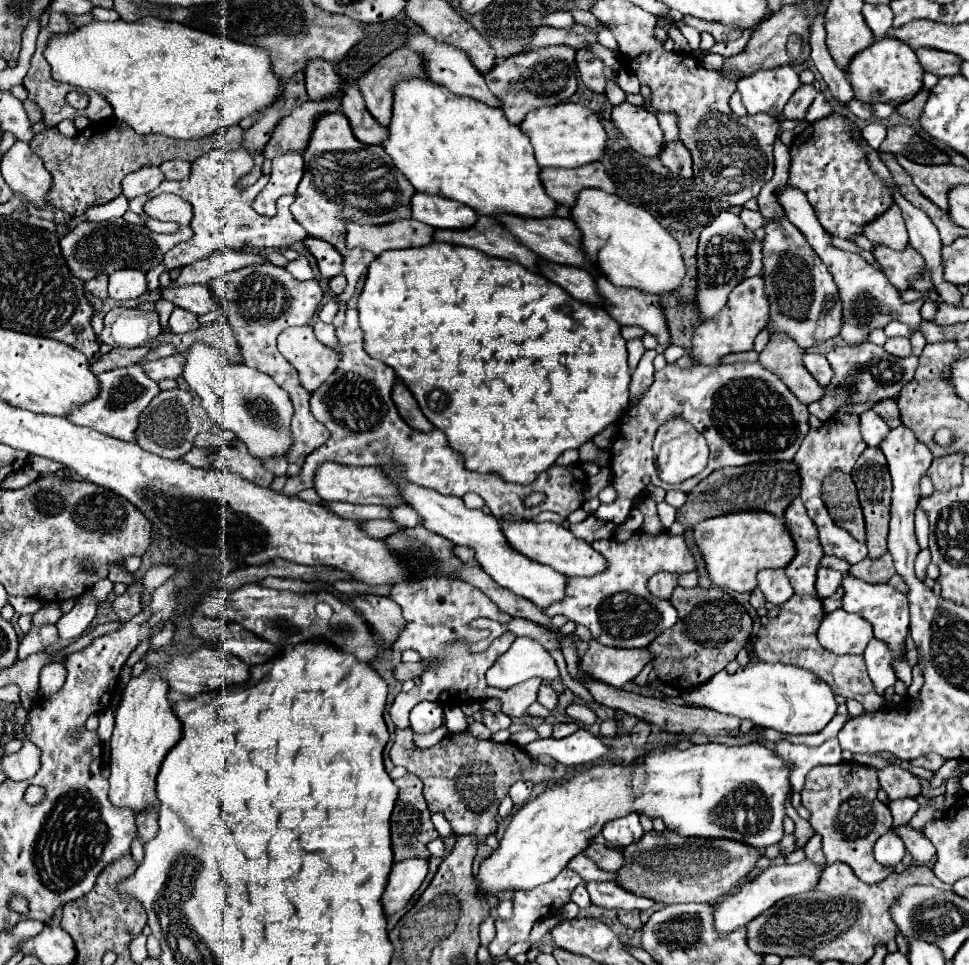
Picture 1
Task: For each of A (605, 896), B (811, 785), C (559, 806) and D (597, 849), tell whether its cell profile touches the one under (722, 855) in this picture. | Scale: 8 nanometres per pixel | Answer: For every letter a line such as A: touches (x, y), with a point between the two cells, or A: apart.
A: touches (634, 893)
B: apart
C: touches (714, 837)
D: touches (622, 861)

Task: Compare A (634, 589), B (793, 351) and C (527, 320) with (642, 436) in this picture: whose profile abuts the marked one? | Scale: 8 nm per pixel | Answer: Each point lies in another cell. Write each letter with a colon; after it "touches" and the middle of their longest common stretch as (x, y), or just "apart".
A: touches (602, 539)
B: touches (782, 381)
C: touches (622, 415)

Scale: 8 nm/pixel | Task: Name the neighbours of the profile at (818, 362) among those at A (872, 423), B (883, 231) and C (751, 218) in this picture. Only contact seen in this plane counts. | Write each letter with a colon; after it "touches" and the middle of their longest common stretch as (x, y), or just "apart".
A: apart
B: apart
C: apart

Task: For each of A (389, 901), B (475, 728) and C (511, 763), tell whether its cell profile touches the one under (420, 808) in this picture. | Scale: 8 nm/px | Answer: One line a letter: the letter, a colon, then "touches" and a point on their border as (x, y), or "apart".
A: touches (409, 858)
B: apart
C: touches (422, 790)

